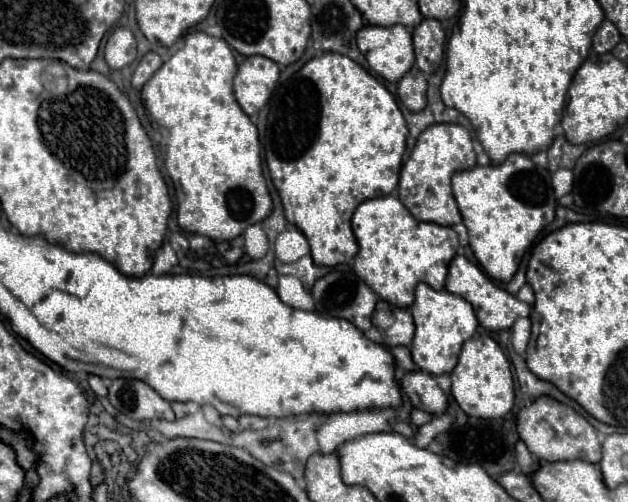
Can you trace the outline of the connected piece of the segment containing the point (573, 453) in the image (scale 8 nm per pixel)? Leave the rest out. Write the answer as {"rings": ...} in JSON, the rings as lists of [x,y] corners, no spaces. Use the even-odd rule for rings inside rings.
{"rings":[[[539,396],[531,406],[517,412],[517,432],[529,452],[539,460],[587,460],[597,464],[601,460],[601,442],[597,430],[575,408],[557,402],[551,396]]]}

